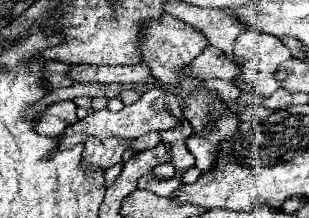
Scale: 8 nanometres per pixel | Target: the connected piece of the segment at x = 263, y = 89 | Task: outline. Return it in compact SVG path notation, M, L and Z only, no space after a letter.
M245 32L235 38L235 46L229 52L231 54L226 57L243 68L239 80L243 80L243 84L251 84L245 94L255 92L259 98L269 98L279 88L275 70L283 60L291 58L289 48L279 38L261 32Z

